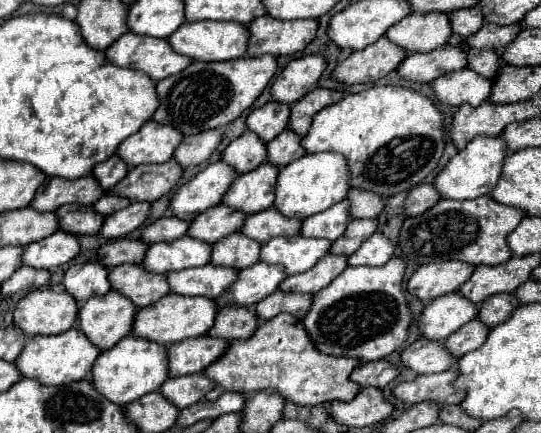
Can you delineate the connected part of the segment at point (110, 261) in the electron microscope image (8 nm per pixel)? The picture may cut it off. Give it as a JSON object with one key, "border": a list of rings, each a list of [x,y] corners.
{"border":[[[120,238],[120,240],[110,240],[106,244],[100,246],[98,256],[102,264],[108,264],[108,268],[114,268],[118,264],[126,264],[126,262],[134,262],[140,264],[146,256],[148,244],[142,240],[128,240],[128,238]]]}

